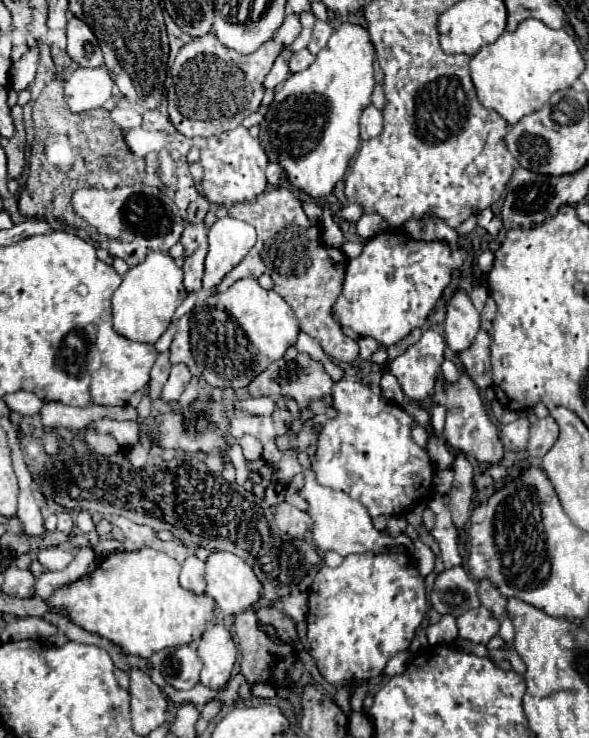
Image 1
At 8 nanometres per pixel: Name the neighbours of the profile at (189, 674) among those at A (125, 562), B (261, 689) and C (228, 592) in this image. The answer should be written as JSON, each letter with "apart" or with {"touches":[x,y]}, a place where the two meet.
{"A":{"touches":[183,644]},"B":"apart","C":"apart"}

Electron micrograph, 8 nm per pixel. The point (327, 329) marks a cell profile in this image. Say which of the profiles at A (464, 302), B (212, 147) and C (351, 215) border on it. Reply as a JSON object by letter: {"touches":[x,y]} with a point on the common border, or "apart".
{"A":"apart","B":{"touches":[248,200]},"C":"apart"}

